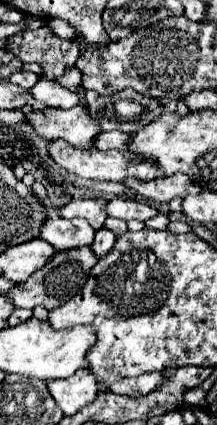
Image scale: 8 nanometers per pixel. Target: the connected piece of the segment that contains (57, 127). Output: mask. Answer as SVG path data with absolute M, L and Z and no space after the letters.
M80 104L68 110L44 108L36 112L30 106L20 110L28 116L28 122L38 136L46 136L46 140L66 140L74 148L90 148L94 136L100 132L88 116L86 106Z

